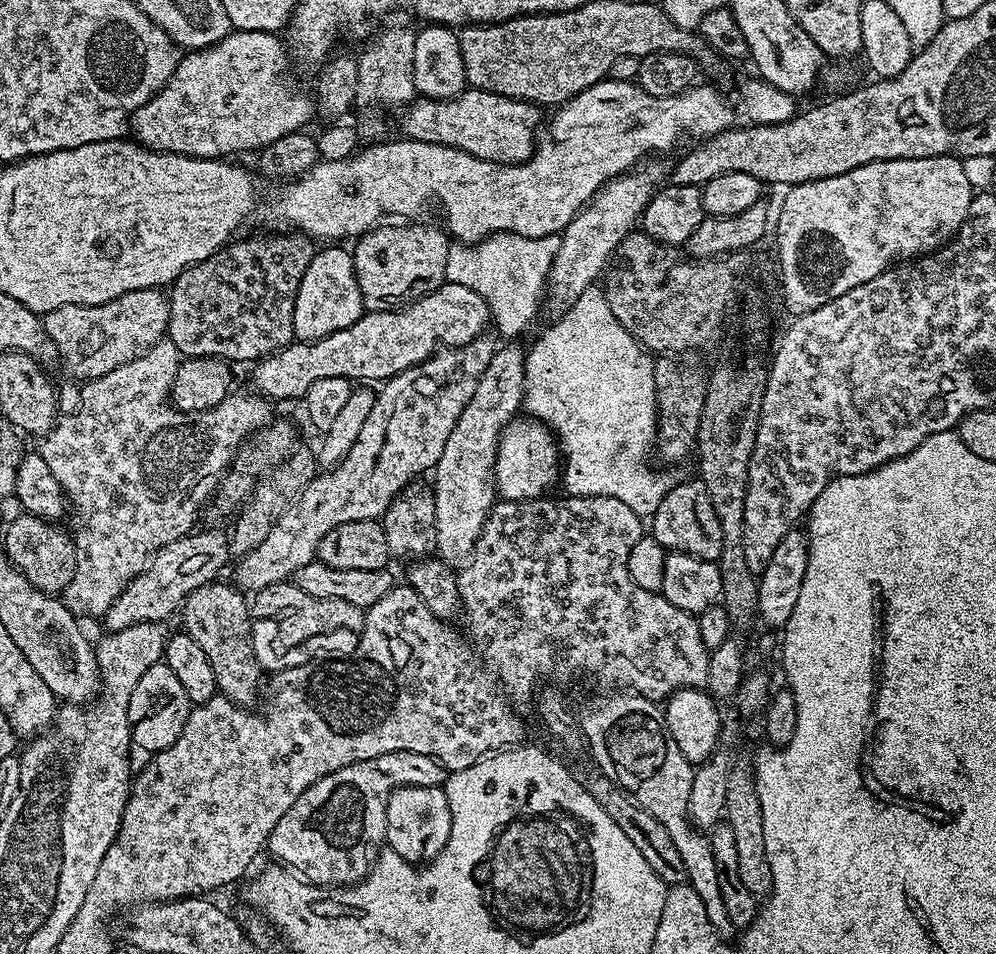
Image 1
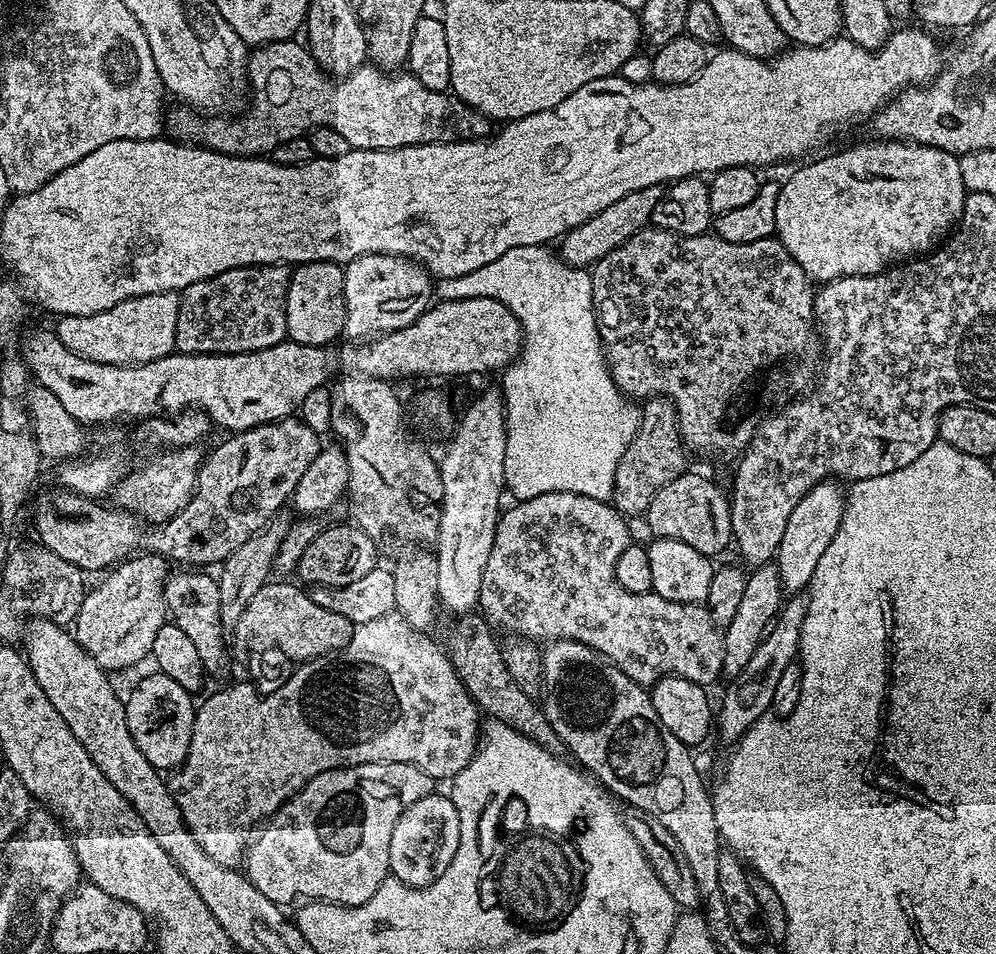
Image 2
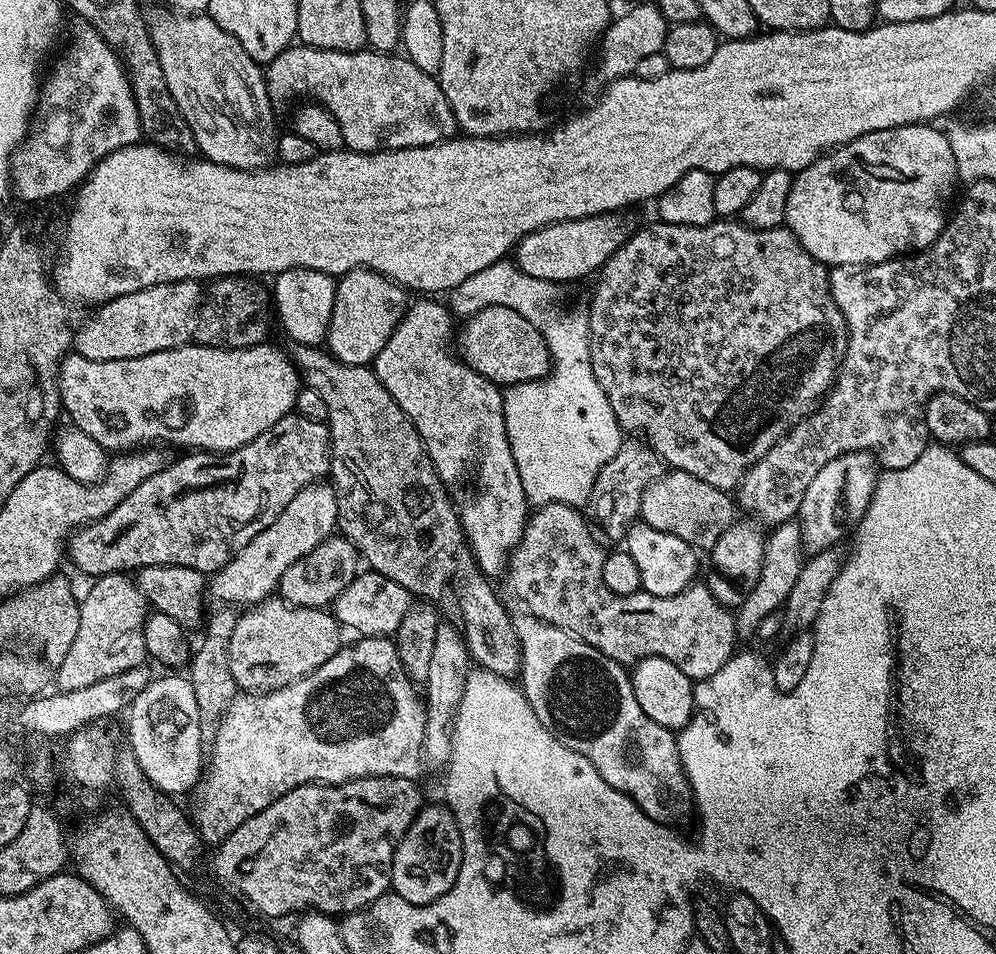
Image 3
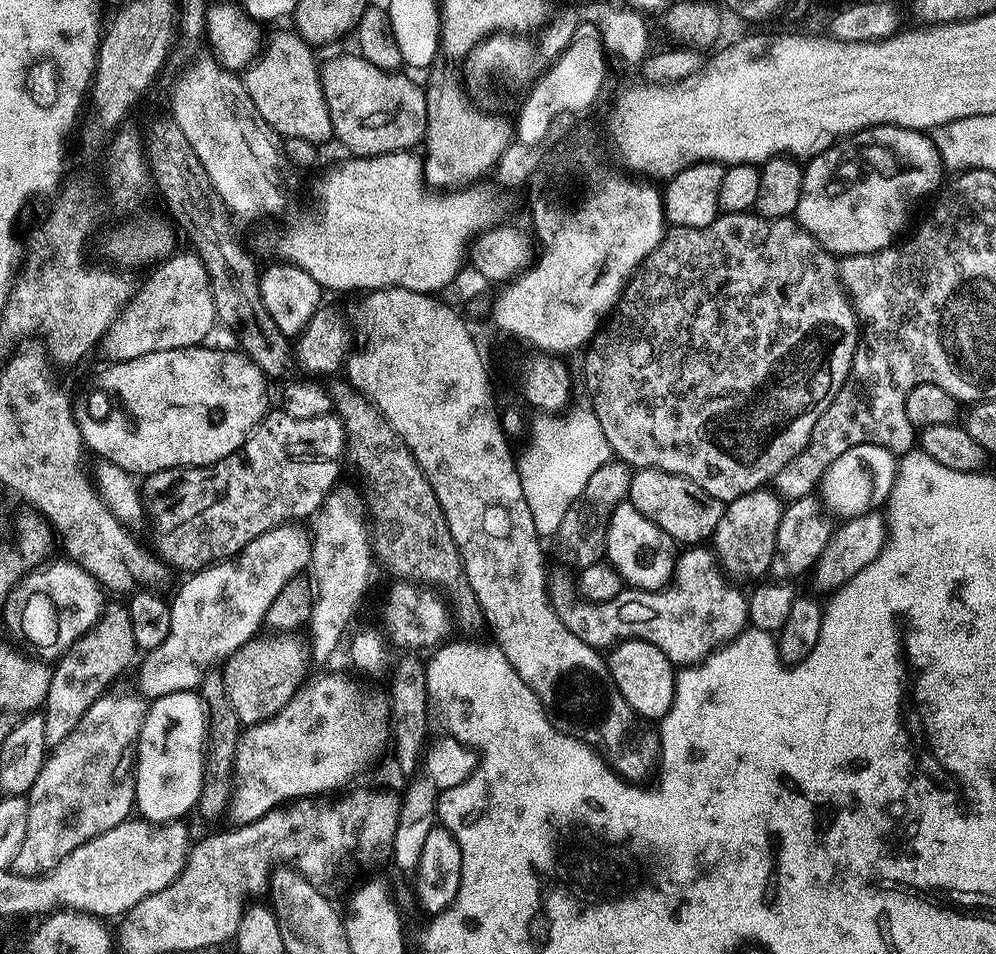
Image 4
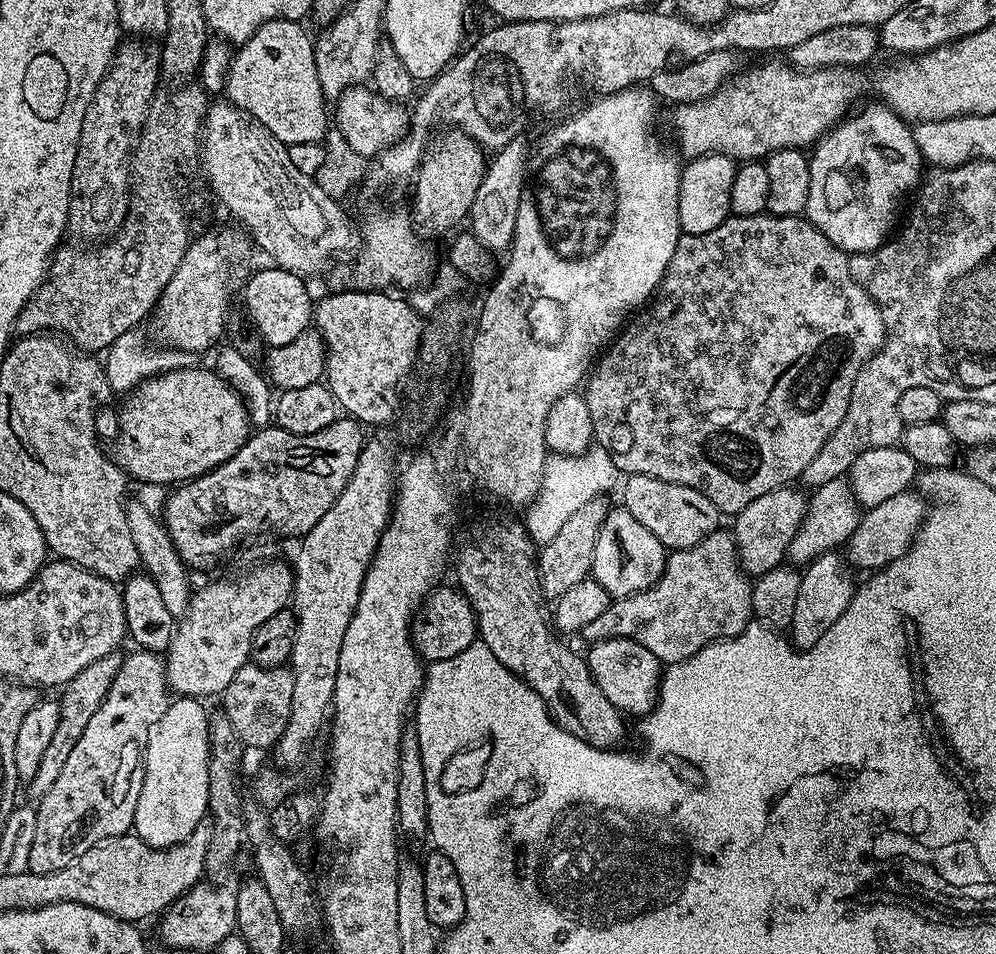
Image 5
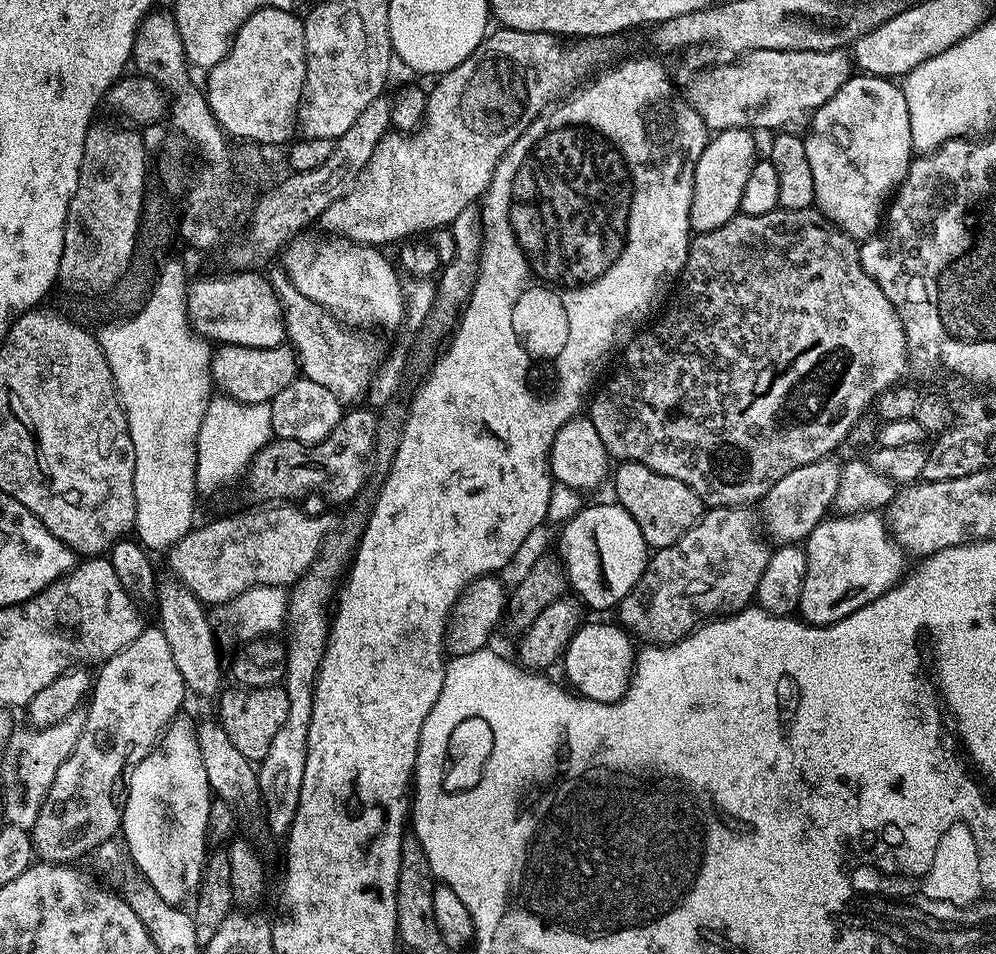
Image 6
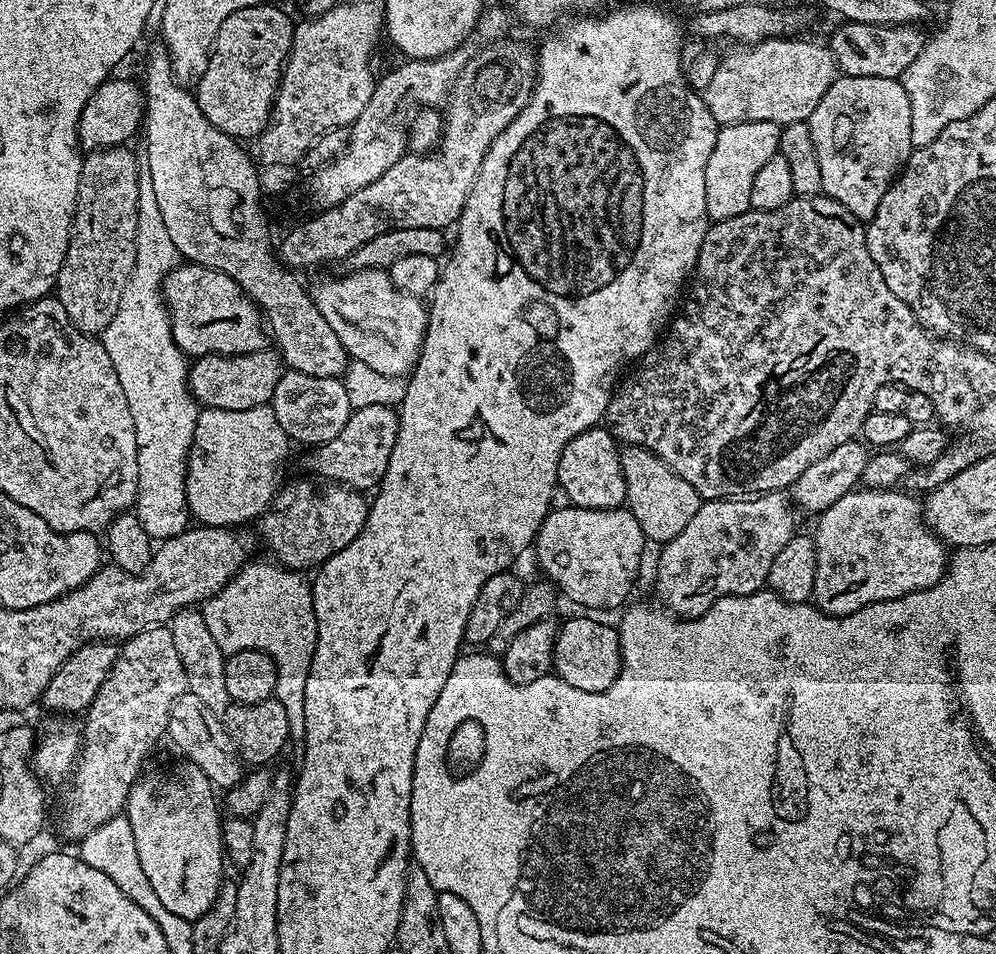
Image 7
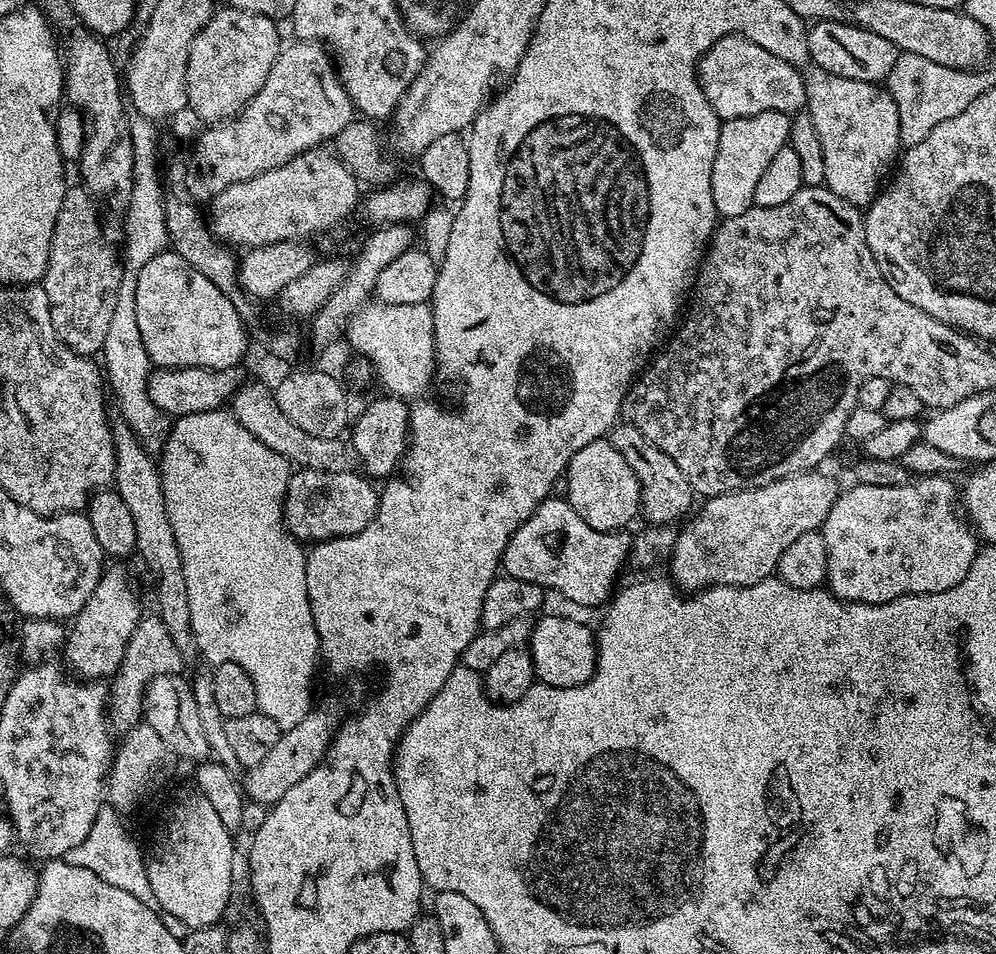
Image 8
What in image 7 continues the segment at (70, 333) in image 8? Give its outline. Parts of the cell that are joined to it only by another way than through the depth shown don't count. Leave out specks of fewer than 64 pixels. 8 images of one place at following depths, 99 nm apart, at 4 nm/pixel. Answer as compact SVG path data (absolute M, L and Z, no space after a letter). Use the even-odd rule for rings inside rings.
M131 147L98 148L83 157L78 182L76 209L72 215L72 229L68 239L66 258L58 278L54 295L62 302L62 310L79 332L100 334L110 324L118 307L118 300L130 279L135 258L135 218L138 214L138 180L140 164Z

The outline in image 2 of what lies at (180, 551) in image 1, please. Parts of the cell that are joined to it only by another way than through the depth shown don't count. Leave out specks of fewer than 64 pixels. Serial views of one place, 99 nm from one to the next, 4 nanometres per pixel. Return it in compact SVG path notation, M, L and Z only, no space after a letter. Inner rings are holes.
M137 554L113 567L96 589L85 591L84 601L74 621L74 635L109 673L149 659L154 637L169 619L164 601L164 581L170 575L169 561L155 554ZM109 575L109 576L108 576ZM108 576L108 577L107 577Z

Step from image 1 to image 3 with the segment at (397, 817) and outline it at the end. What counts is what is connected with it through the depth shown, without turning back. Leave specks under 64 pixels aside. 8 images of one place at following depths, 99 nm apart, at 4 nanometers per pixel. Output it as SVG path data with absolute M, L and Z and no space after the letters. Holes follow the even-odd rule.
M443 803L421 807L396 847L391 891L411 904L429 904L454 886L462 866L462 838L454 814Z

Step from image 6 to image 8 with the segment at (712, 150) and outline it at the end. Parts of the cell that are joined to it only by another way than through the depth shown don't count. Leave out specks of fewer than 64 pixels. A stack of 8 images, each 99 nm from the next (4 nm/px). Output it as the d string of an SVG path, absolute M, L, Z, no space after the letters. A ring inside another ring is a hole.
M763 112L750 118L725 120L718 134L718 154L714 154L714 170L710 174L710 194L714 194L717 217L746 214L754 206L754 189L760 175L774 154L788 144L792 116L786 112Z

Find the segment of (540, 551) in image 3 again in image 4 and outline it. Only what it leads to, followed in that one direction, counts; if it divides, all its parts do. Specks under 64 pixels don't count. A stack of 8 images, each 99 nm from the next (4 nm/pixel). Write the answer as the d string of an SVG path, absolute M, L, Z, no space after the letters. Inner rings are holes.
M692 546L681 551L670 583L655 592L625 590L598 604L578 598L577 585L568 584L564 576L553 580L551 577L550 584L552 609L566 630L591 648L608 650L622 640L641 640L658 646L674 666L699 664L745 631L748 624L745 593L740 593L736 589L739 587L726 579L713 549L708 546Z

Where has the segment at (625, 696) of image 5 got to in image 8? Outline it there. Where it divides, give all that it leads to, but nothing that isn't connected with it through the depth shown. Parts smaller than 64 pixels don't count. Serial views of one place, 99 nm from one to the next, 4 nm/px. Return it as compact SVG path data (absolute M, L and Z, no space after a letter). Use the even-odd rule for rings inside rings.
M544 616L533 623L530 637L530 651L536 680L552 688L582 686L594 674L598 655L598 636L580 620L568 616Z

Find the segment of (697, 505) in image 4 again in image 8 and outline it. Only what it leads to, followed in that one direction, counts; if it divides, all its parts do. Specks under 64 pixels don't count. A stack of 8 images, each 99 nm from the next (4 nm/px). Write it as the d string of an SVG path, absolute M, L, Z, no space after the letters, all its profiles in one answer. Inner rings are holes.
M617 422L612 425L606 438L612 443L614 450L618 450L622 458L626 458L630 470L634 470L638 478L640 512L648 519L649 525L672 526L677 523L675 520L683 521L693 511L694 493L690 482L686 482L686 474L682 474L682 470L678 470L678 465L674 463L674 458L670 458L670 454L662 454L662 450L658 450L658 446L654 446L654 442L650 442L650 438L646 438L646 434L638 430L638 426Z

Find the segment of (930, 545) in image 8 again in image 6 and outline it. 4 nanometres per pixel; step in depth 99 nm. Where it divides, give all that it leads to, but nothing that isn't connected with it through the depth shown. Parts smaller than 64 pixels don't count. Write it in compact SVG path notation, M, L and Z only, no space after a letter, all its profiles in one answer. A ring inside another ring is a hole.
M870 511L836 520L825 518L808 536L803 545L808 556L806 582L802 582L798 609L799 619L804 623L825 628L854 614L854 610L888 592L901 579L905 553L888 535L885 521L876 516L879 515L875 511Z

